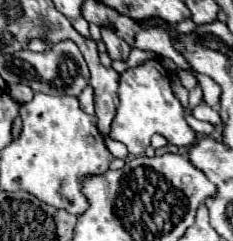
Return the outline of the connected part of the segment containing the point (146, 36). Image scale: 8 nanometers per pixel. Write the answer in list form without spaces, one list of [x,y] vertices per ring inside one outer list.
[[[147,28],[147,30],[137,32],[133,46],[135,48],[141,48],[141,50],[153,50],[157,56],[171,58],[179,68],[185,68],[187,66],[185,58],[173,50],[171,36],[163,28]]]

